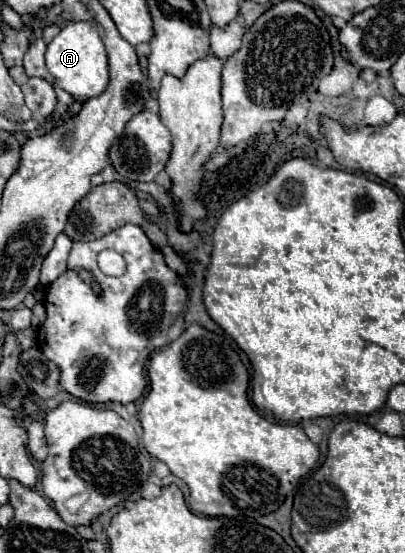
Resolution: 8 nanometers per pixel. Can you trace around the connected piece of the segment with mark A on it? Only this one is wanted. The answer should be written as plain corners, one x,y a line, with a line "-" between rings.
85,21
67,23
59,35
53,37
53,41
47,45
45,53
47,69
53,77
53,83
61,89
65,89
73,99
85,101
91,97
101,95
107,89
109,73
107,73
107,53
103,47
103,41
97,33
97,27

